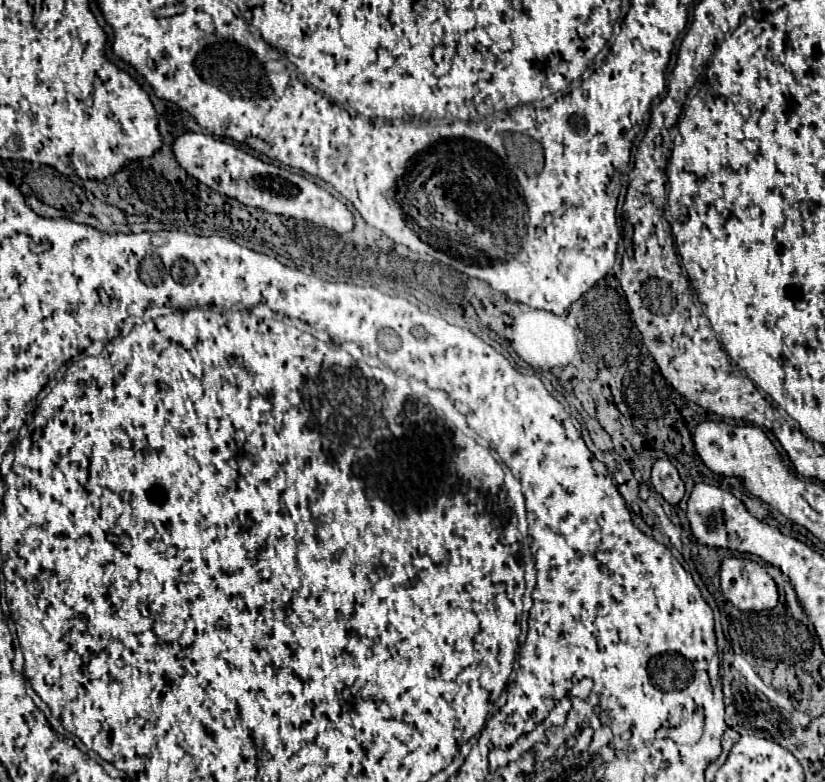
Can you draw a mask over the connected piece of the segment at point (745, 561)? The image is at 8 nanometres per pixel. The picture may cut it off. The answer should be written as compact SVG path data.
M724 558L720 564L720 588L740 610L770 610L778 602L774 580L750 558Z

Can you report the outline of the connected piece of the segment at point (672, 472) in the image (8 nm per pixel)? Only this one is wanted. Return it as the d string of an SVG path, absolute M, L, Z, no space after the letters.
M656 460L652 466L652 486L668 502L678 504L684 496L684 482L670 460Z

